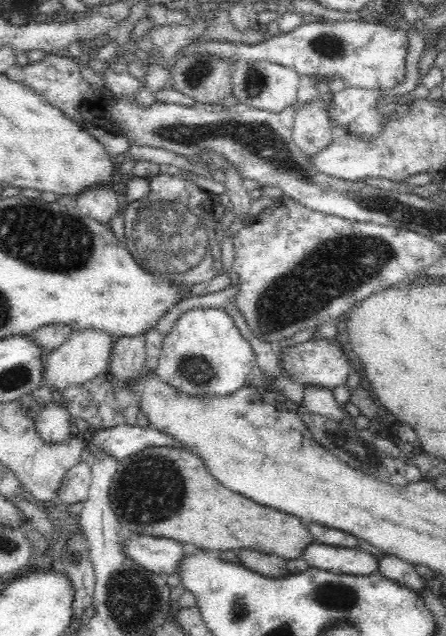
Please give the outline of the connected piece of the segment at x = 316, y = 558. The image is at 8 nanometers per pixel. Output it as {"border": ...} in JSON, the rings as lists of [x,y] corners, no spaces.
{"border":[[[314,541],[303,549],[300,557],[308,567],[333,573],[369,575],[378,570],[377,555],[359,548],[335,547]]]}

